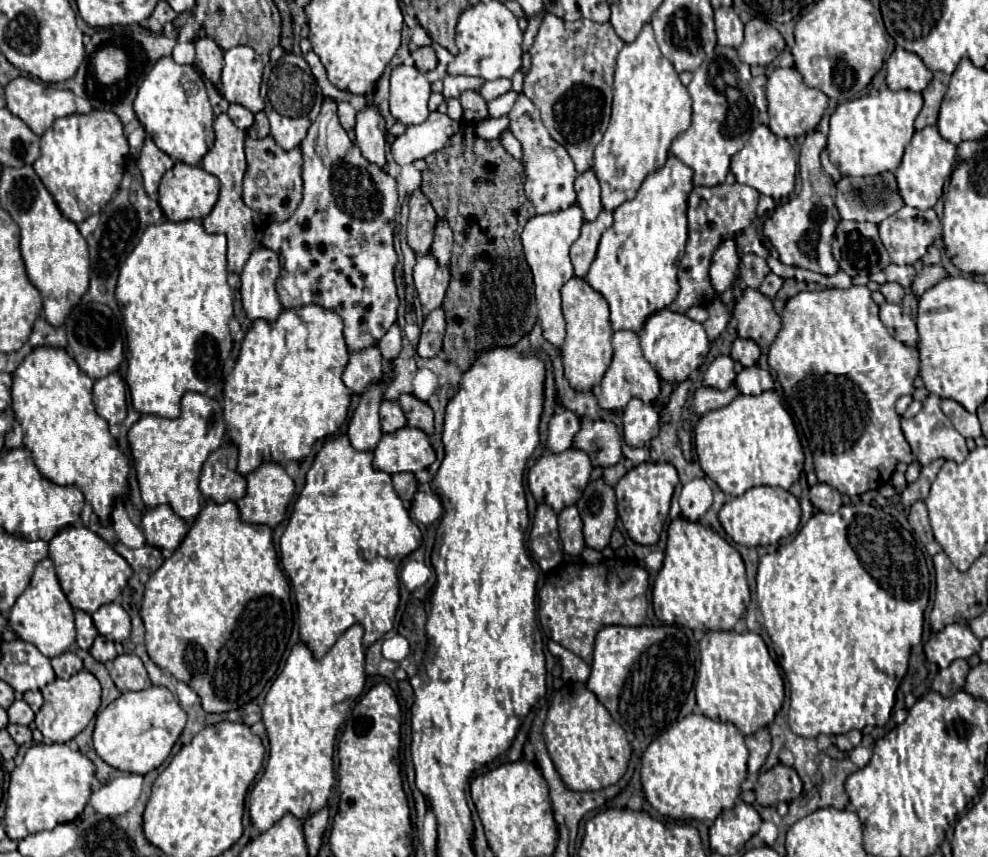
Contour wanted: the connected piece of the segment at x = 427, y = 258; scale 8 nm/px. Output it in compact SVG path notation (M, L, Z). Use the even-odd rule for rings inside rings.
M430 252L418 256L414 266L414 284L418 290L418 298L426 310L436 310L436 306L442 306L448 282L448 266L438 264Z

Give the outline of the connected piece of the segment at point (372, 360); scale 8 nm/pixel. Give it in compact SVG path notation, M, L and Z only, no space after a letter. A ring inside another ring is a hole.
M378 342L370 348L364 348L364 350L356 350L356 352L350 352L350 362L344 370L344 384L360 394L368 384L376 382L382 378L382 354L380 354L380 348L378 348Z

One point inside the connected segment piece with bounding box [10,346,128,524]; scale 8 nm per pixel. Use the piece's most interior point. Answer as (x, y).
(52, 398)

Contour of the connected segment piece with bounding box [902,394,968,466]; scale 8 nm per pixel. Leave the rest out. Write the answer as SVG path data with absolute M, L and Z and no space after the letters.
M930 394L922 406L922 410L906 420L902 418L902 432L908 440L908 444L912 446L912 452L916 454L918 462L922 466L926 466L928 462L936 460L936 458L946 458L946 460L954 460L954 462L964 462L964 458L968 456L968 448L964 442L964 436L952 426L952 422L944 416L944 412L940 410L940 398L936 394Z

